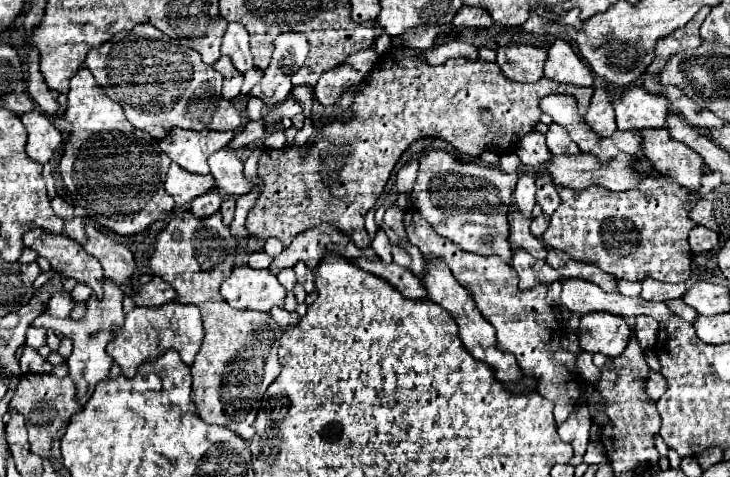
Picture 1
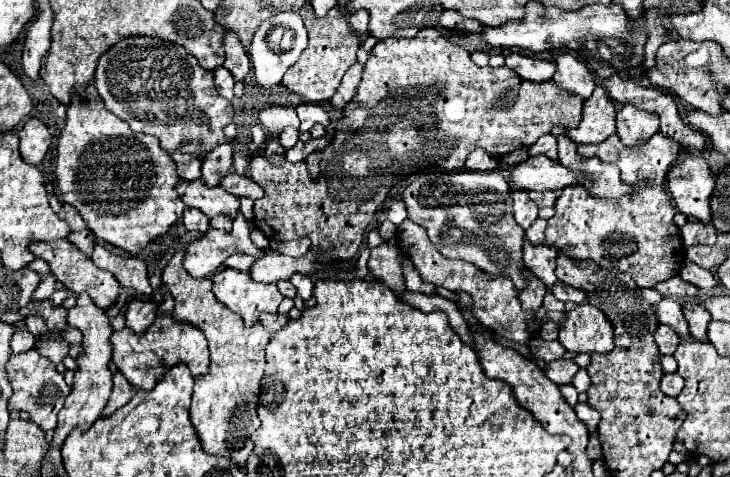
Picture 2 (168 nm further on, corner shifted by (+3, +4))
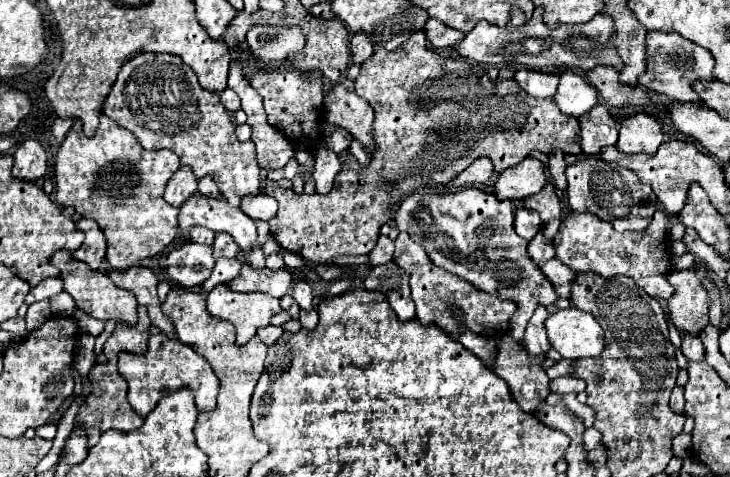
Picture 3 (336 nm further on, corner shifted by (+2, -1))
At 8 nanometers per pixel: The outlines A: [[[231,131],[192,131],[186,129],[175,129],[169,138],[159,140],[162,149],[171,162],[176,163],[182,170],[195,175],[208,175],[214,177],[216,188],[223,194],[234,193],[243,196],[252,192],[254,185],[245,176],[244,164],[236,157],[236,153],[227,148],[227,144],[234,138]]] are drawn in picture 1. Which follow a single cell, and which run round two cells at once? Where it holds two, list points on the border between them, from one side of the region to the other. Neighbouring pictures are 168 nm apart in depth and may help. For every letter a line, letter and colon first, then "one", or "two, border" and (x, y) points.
A: two, border (226, 147), (224, 146), (216, 150), (207, 159), (210, 173)

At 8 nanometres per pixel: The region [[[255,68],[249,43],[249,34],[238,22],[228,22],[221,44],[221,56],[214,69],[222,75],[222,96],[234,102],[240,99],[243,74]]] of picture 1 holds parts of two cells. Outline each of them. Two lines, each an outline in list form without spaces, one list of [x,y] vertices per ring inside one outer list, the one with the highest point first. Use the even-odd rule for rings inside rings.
[[[228,22],[221,44],[221,56],[230,58],[239,74],[255,68],[249,43],[249,34],[238,22]]]
[[[220,56],[218,62],[214,64],[214,69],[222,75],[223,87],[221,89],[222,96],[225,100],[234,102],[234,97],[240,99],[240,90],[243,84],[243,74],[239,74],[235,70],[234,65],[230,62],[230,58]]]

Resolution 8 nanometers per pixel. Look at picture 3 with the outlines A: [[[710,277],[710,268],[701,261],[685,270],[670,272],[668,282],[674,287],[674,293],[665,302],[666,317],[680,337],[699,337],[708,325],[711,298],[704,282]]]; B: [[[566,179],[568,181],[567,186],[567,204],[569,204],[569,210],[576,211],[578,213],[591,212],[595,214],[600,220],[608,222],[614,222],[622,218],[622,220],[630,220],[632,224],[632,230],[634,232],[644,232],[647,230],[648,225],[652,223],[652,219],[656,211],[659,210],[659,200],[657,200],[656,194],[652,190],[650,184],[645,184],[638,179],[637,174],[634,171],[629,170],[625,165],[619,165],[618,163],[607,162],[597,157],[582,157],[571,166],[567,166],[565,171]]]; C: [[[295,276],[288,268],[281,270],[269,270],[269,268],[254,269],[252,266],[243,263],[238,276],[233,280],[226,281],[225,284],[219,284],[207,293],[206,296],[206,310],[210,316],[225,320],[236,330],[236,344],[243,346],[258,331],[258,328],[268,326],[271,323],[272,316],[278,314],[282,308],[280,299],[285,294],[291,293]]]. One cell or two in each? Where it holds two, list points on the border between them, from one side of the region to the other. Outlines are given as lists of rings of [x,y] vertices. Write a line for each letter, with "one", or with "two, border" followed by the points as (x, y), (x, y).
A: one
B: one
C: two, border (225, 284), (233, 291), (259, 291), (279, 299)

